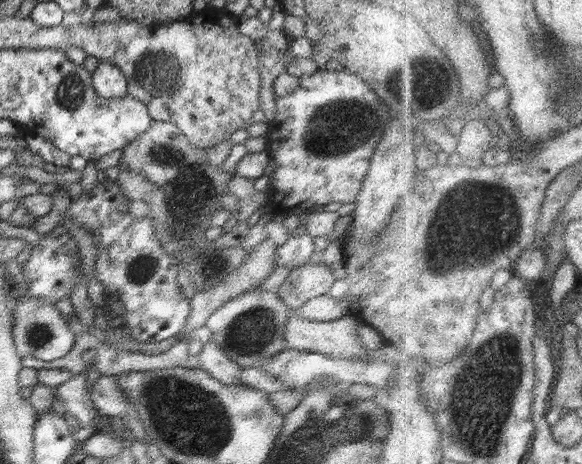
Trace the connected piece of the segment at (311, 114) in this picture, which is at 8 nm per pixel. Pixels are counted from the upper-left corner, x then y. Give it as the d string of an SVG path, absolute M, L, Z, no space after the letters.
M328 68L319 69L316 73L305 75L299 78L300 87L288 94L288 96L280 96L276 100L276 118L269 124L266 138L266 150L270 153L272 159L277 162L277 167L270 177L269 189L267 191L266 203L270 207L270 214L276 216L277 214L289 214L293 212L294 206L300 209L310 211L310 208L315 204L327 205L330 202L340 202L340 204L348 204L354 202L357 199L358 193L361 191L365 176L367 175L370 159L374 154L375 148L382 138L382 131L386 130L386 125L390 121L391 115L386 112L386 106L384 102L378 98L380 93L375 90L370 84L361 80L358 76L349 74L345 71L330 71Z

